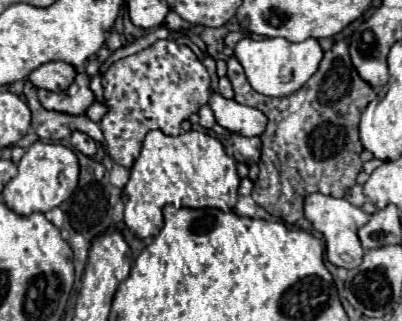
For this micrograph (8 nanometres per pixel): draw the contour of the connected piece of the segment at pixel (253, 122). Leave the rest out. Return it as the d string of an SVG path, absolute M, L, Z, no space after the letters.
M219 93L211 95L209 105L217 123L231 133L239 133L243 137L259 137L267 127L267 117L259 109L241 105L237 101L227 101Z

